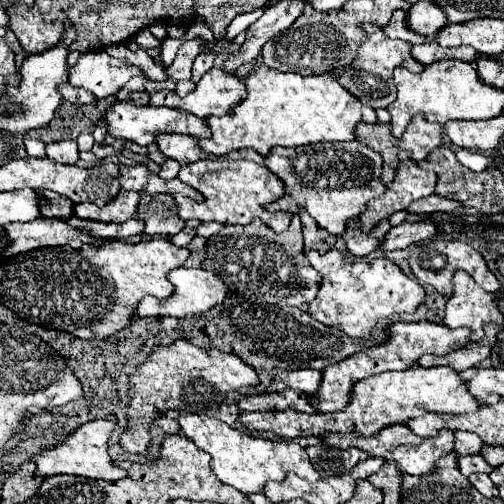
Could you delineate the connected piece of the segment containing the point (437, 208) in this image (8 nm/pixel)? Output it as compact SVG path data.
M431 194L431 196L425 196L425 198L411 202L405 210L409 214L433 214L433 212L453 212L457 206L461 206L461 204L455 200L447 200L443 196Z

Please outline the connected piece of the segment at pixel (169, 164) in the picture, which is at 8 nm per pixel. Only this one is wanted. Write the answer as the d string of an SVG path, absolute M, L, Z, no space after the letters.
M167 158L167 160L161 164L161 172L159 172L159 176L165 178L165 180L169 180L169 178L175 178L177 172L179 172L179 164L177 164L175 160L169 160L169 158Z

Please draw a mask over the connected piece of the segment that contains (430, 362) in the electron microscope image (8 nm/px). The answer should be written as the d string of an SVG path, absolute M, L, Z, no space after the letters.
M469 342L469 344L465 344L463 348L453 350L453 352L445 354L445 356L429 356L429 354L425 354L425 356L421 356L421 358L417 360L417 364L423 366L423 368L449 366L449 368L453 368L453 370L457 370L457 372L463 372L463 370L467 370L467 368L477 366L483 358L487 358L487 356L489 356L489 350L491 350L489 346L481 346L481 344L477 344L477 342Z

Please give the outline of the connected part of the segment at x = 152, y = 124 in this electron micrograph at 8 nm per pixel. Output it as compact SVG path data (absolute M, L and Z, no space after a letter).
M115 102L107 112L105 112L105 126L107 134L123 140L131 140L139 146L149 146L155 142L157 134L171 132L171 134L189 134L195 138L209 138L209 126L205 126L203 118L191 118L191 114L185 114L181 110L173 110L167 106L155 108L155 106L137 106L131 110L131 102Z

